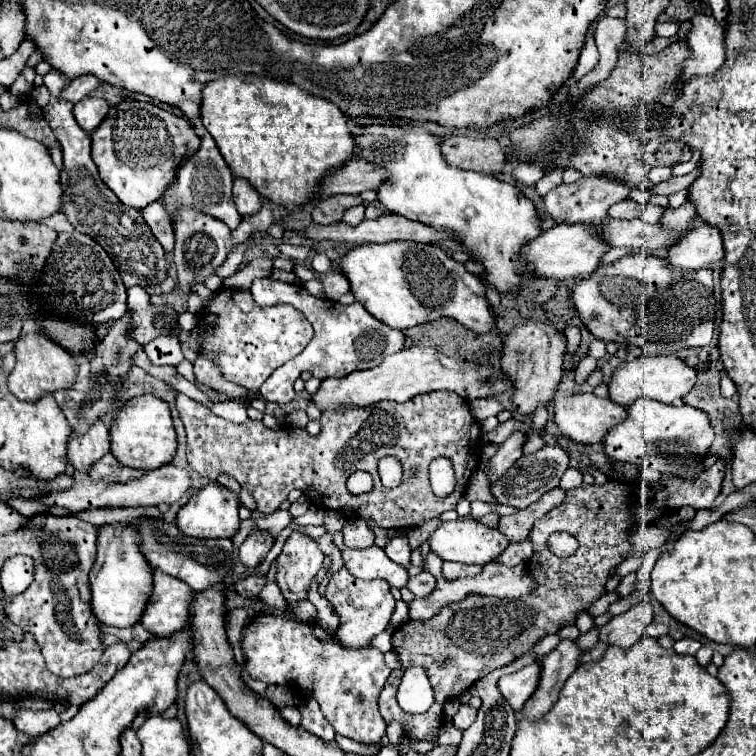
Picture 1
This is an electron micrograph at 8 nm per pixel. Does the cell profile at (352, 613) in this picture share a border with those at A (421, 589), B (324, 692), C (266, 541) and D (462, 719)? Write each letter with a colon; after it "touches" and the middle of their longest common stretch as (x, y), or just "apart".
A: apart
B: touches (347, 647)
C: apart
D: apart

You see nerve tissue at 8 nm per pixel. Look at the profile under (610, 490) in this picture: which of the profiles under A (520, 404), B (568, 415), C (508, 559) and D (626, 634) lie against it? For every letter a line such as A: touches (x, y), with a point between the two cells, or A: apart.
A: apart
B: apart
C: touches (533, 551)
D: apart

